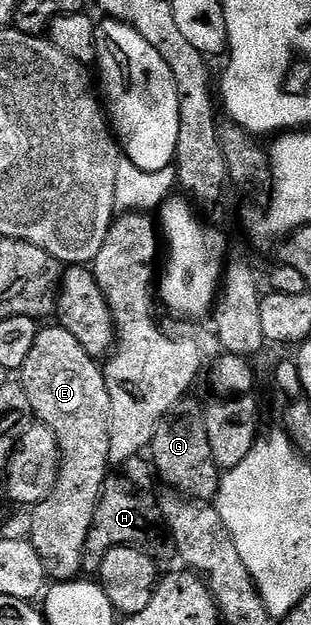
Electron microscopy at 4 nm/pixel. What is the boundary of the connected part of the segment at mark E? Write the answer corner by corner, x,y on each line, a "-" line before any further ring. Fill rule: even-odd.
53,323
50,329
38,328
35,347
31,347
31,355
27,355
27,363
19,371
19,383
27,391
34,418
57,436
61,448
61,471
57,482
47,499
32,506
30,513
33,514
27,517
27,537
35,551
39,551
39,559
43,559
46,578
54,582
75,581
82,576
81,564
87,535
99,507
105,478
111,473
111,395
107,395
105,374
98,358
87,355
87,351
83,351
83,343
79,343
71,331
57,323

